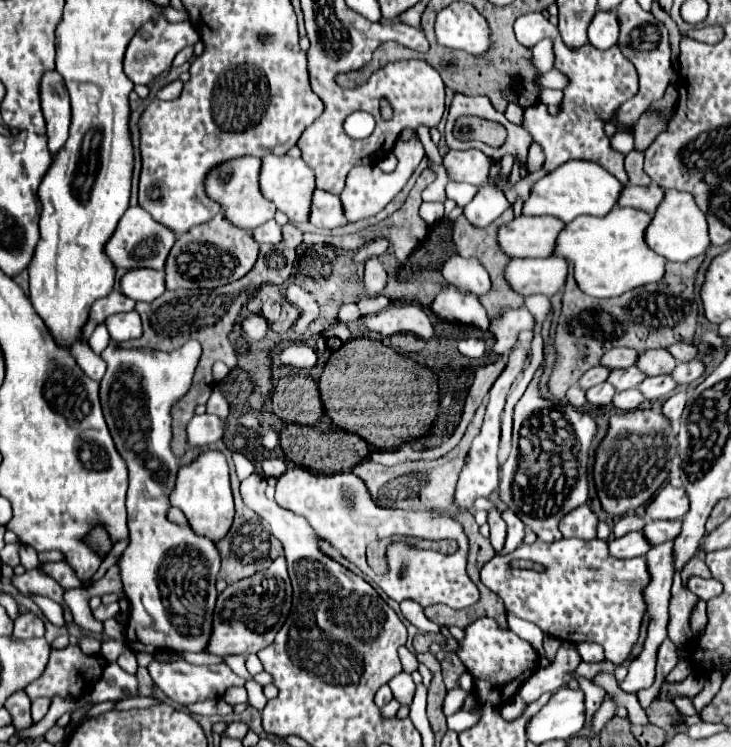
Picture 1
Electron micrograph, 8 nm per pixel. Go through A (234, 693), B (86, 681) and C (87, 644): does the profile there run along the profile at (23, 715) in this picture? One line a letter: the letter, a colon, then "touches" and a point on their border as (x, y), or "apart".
A: apart
B: touches (26, 695)
C: apart

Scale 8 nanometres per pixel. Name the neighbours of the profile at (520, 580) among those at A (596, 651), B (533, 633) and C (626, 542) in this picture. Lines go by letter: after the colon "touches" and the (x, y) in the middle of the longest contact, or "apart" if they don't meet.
A: touches (594, 642)
B: touches (527, 621)
C: touches (621, 558)

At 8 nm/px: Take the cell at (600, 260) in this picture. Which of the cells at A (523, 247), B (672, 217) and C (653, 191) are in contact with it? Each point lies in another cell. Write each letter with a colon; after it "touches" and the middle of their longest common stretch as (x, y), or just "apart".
A: touches (556, 238)
B: touches (649, 246)
C: touches (634, 208)

